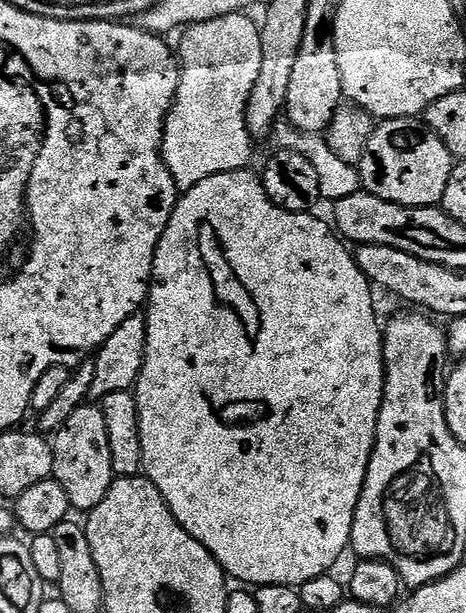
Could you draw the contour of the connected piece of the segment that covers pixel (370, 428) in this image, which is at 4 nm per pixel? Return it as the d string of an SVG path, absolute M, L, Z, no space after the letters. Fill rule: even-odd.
M251 169L231 172L219 172L215 176L207 177L188 191L178 196L173 213L169 217L169 225L165 225L165 233L155 250L153 257L153 269L151 270L151 286L147 292L145 304L145 318L147 320L147 340L145 341L145 357L141 365L139 380L135 382L133 394L137 401L137 413L139 414L139 432L141 433L141 453L143 454L142 474L165 497L173 517L183 528L189 532L195 540L223 567L224 572L232 580L240 579L243 583L251 583L255 587L265 585L285 585L286 587L300 588L305 581L313 581L313 577L321 577L332 570L331 566L338 561L351 546L351 530L353 529L353 517L359 504L359 498L365 485L367 466L371 460L371 450L375 447L375 430L379 420L379 410L383 404L383 380L385 368L383 365L383 331L381 323L375 320L375 303L371 300L372 284L363 276L363 270L355 263L354 254L349 250L348 244L330 226L327 227L315 216L315 213L305 211L286 211L275 204L265 193L263 180Z

